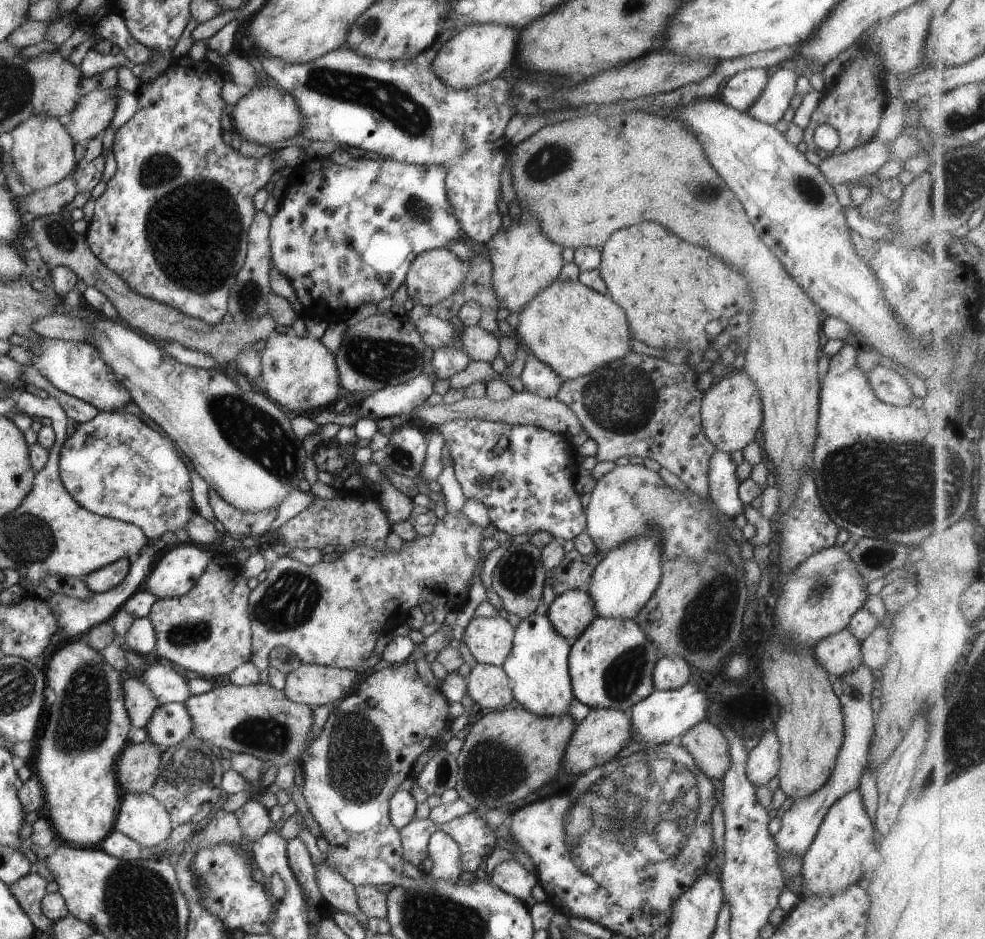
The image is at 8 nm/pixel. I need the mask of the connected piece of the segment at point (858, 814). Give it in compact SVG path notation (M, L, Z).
M858 789L847 792L825 814L814 840L803 856L801 896L822 895L826 892L837 895L844 892L845 888L856 885L863 878L862 860L877 847L877 840L862 793Z

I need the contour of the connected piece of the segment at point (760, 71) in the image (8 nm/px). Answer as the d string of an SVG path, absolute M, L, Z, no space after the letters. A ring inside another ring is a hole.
M762 67L744 69L726 82L721 100L740 112L747 112L759 94L762 94L768 81L767 69Z

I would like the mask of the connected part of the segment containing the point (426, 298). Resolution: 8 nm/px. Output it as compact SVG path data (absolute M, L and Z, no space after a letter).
M448 247L424 251L410 265L405 280L407 293L415 305L431 307L453 294L466 278L466 264Z

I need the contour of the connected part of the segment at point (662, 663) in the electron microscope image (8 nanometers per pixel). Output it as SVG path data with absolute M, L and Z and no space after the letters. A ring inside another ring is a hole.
M676 654L662 656L653 668L653 685L656 691L679 689L690 680L690 665Z

